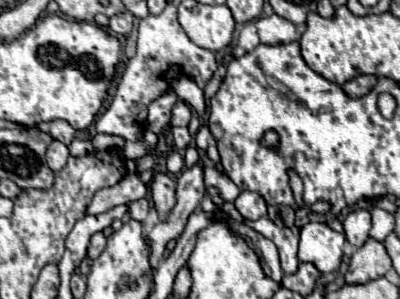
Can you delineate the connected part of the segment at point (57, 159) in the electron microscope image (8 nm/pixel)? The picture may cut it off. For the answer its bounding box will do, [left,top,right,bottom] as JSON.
[47,140,69,172]

